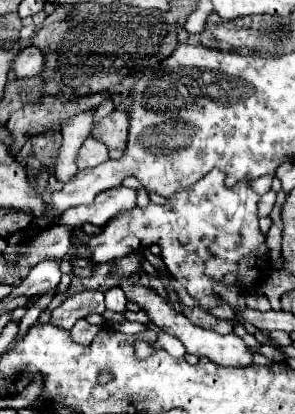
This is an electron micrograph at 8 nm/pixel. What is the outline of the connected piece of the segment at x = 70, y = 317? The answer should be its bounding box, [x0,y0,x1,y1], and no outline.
[51,291,103,329]

